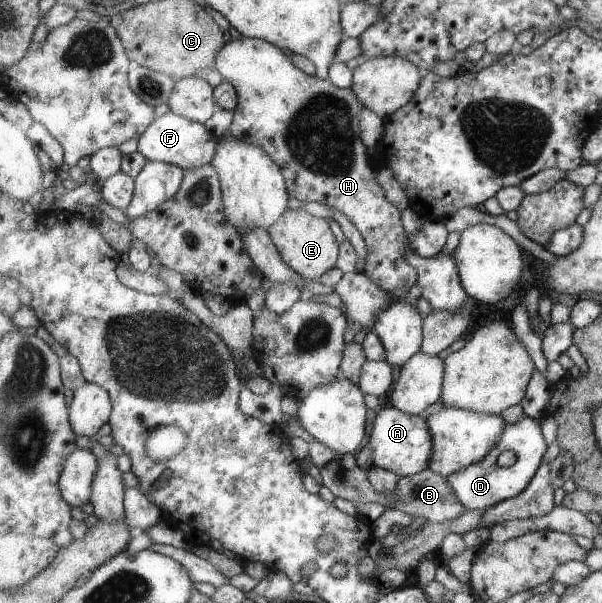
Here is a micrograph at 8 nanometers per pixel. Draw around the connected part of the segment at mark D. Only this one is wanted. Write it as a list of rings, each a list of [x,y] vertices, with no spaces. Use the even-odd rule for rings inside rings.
[[[526,416],[515,424],[507,424],[499,442],[487,453],[487,456],[478,463],[472,464],[459,472],[449,475],[448,481],[458,496],[458,499],[468,509],[481,509],[486,511],[496,504],[521,494],[538,474],[543,458],[549,448],[543,434],[542,420]],[[505,450],[512,450],[516,461],[512,466],[501,467],[497,464],[499,454]]]

